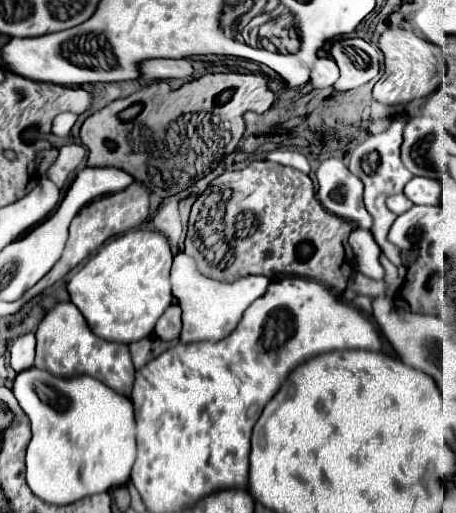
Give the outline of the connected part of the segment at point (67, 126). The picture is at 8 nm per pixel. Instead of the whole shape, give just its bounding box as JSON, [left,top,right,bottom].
[52,112,78,138]

